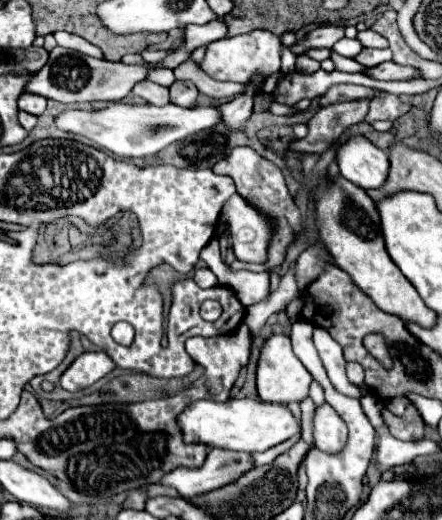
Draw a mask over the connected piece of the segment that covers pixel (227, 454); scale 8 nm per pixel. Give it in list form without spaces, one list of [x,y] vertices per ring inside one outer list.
[[[209,449],[205,463],[197,469],[173,469],[161,479],[161,485],[177,489],[185,499],[223,487],[225,483],[241,477],[251,469],[251,459],[247,453],[233,453],[225,449]]]

